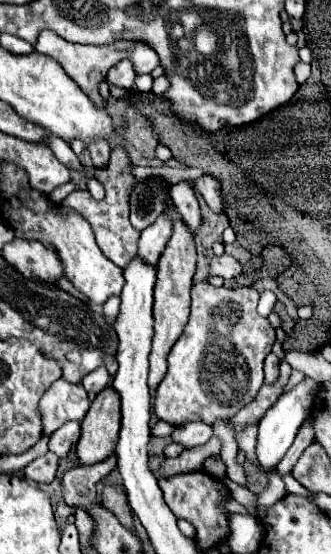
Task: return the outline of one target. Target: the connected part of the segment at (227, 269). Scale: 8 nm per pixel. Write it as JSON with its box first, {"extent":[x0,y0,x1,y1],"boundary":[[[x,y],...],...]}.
{"extent":[208,254,242,278],"boundary":[[[228,254],[212,256],[210,264],[208,264],[208,274],[210,276],[222,276],[222,278],[234,278],[234,276],[242,274],[242,264]]]}

